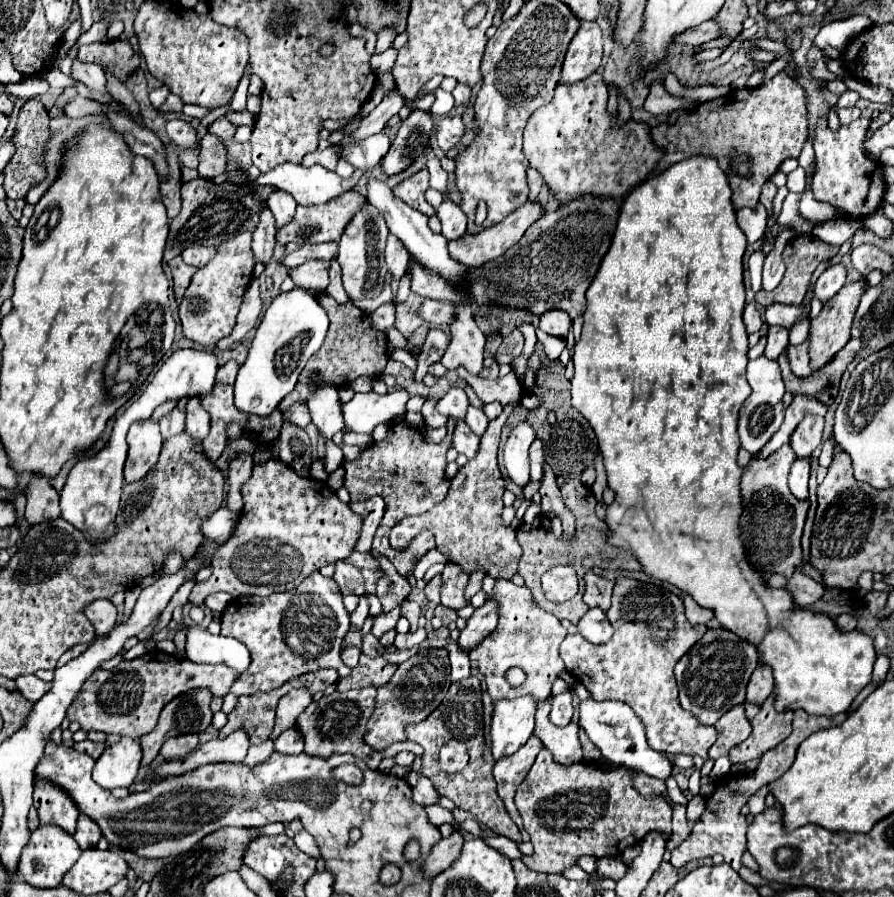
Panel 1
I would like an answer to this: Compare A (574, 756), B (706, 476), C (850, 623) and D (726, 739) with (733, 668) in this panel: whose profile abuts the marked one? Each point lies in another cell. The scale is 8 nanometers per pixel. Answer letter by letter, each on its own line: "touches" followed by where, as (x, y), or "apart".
A: apart
B: touches (743, 639)
C: apart
D: touches (727, 712)

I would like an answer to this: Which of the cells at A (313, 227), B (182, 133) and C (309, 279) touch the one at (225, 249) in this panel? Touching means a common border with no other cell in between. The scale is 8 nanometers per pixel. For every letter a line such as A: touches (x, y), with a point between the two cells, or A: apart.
A: apart
B: apart
C: apart

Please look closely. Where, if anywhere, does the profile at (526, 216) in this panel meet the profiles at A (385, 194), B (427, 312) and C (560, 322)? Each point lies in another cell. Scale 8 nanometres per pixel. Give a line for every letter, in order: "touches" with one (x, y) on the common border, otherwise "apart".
A: touches (453, 258)
B: apart
C: apart

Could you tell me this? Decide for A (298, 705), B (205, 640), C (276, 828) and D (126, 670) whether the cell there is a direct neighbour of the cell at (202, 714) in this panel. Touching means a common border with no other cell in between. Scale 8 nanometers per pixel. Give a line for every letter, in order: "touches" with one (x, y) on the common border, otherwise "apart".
A: apart
B: apart
C: apart
D: touches (171, 701)

